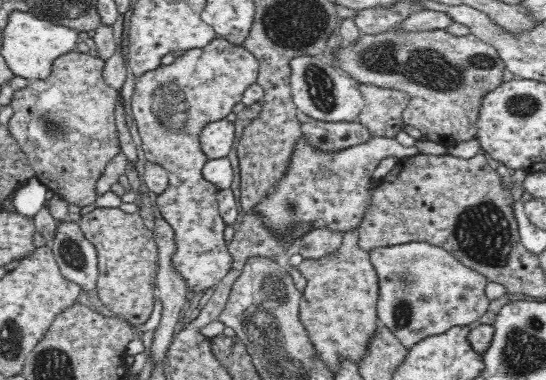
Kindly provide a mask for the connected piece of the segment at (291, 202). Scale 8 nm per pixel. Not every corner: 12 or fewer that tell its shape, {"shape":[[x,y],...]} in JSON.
{"shape":[[301,137],[252,212],[286,234],[324,220],[345,234],[372,204],[376,166],[418,155],[395,138],[330,154]]}

